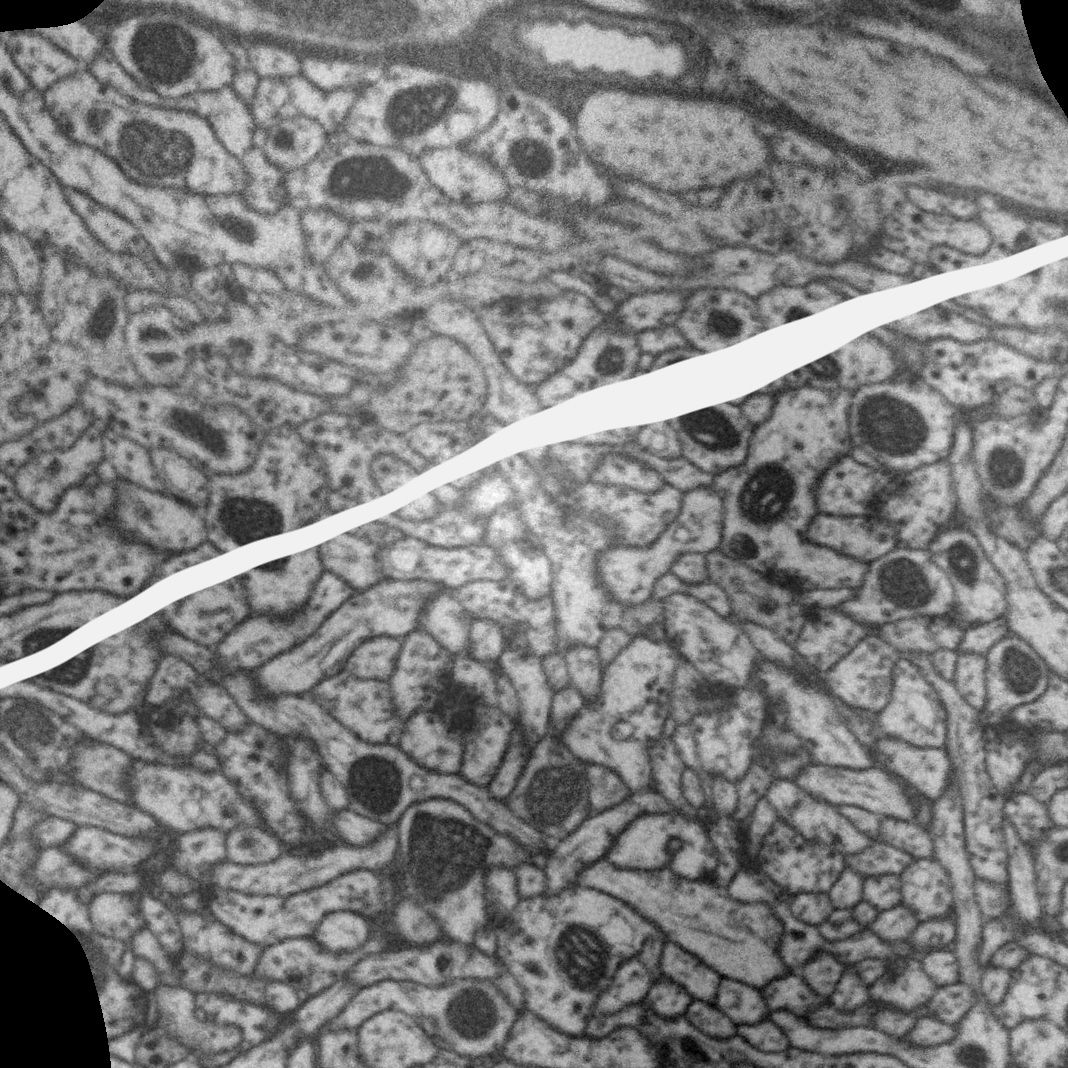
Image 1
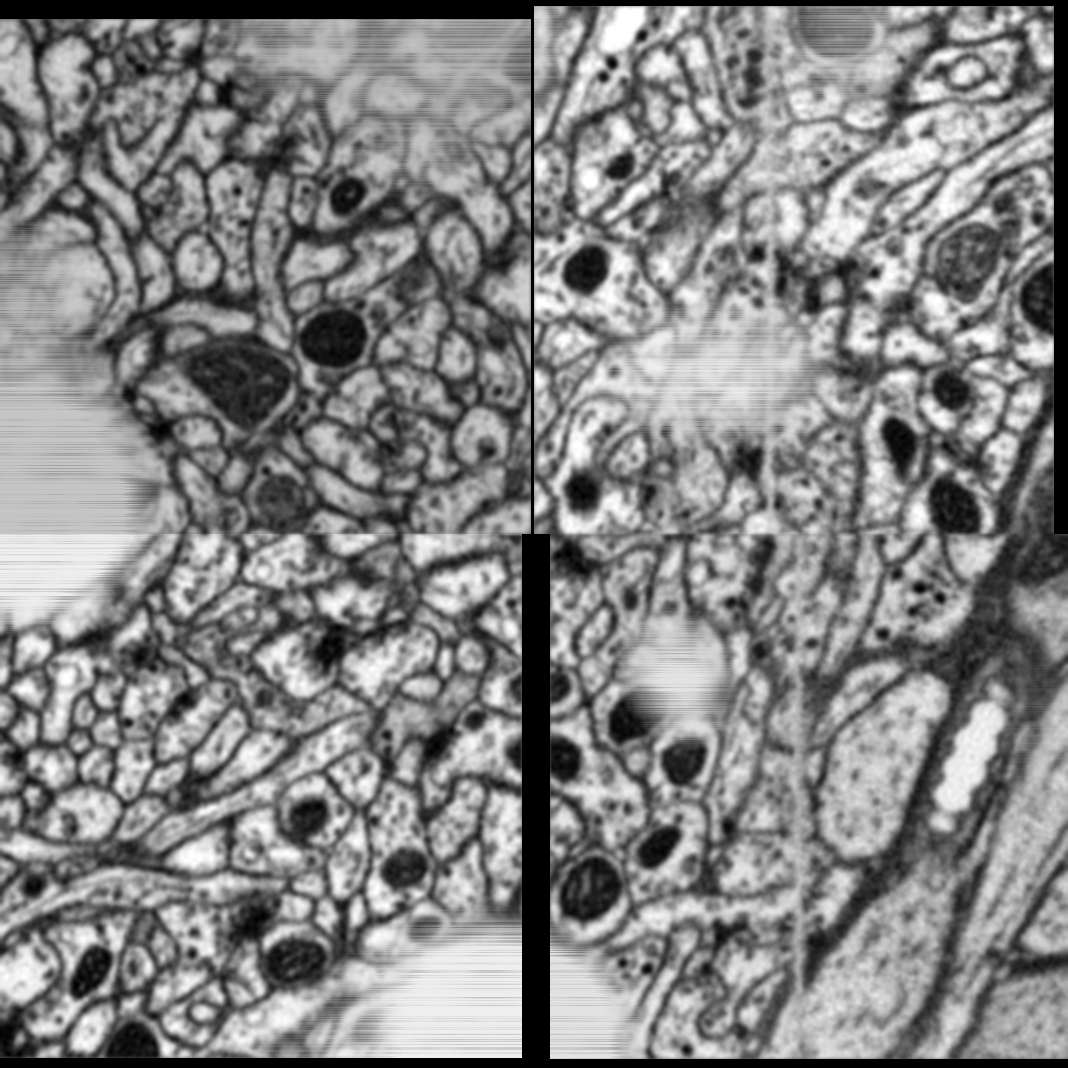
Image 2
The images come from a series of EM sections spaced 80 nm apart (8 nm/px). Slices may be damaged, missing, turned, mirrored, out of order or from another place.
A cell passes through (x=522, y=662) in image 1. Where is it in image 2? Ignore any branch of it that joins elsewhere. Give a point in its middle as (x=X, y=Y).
(x=336, y=492)

